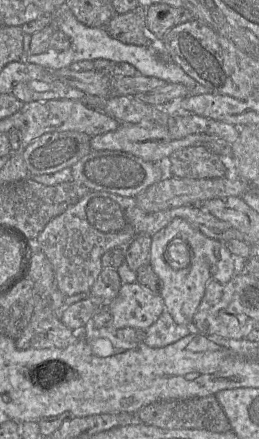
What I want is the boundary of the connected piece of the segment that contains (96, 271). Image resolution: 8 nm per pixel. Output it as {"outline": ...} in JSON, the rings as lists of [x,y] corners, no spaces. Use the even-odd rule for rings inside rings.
{"outline":[[[89,192],[64,213],[53,218],[38,235],[36,242],[54,268],[59,291],[65,297],[70,297],[90,291],[103,269],[101,259],[105,252],[117,247],[125,248],[133,239],[142,235],[152,237],[175,218],[186,220],[192,227],[209,238],[222,242],[230,240],[243,241],[243,235],[240,231],[198,207],[182,206],[165,211],[146,213],[137,206],[135,197],[125,197],[108,192]]]}

